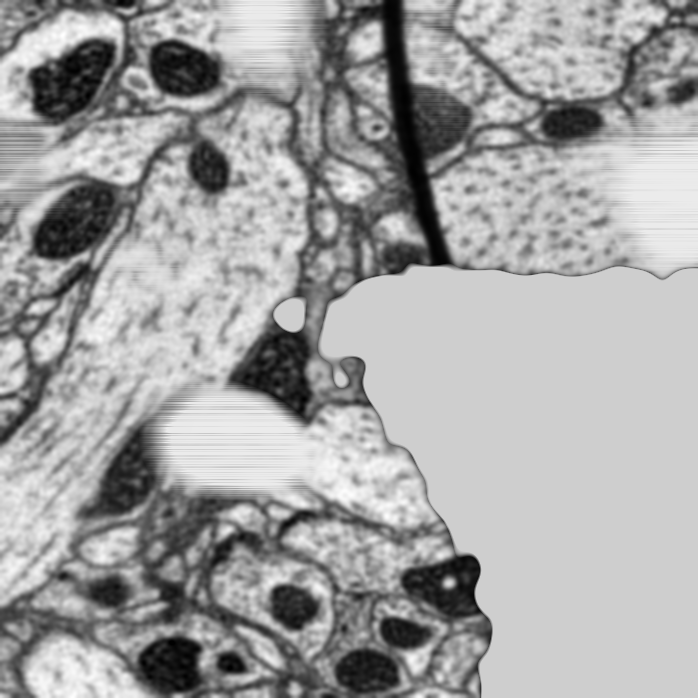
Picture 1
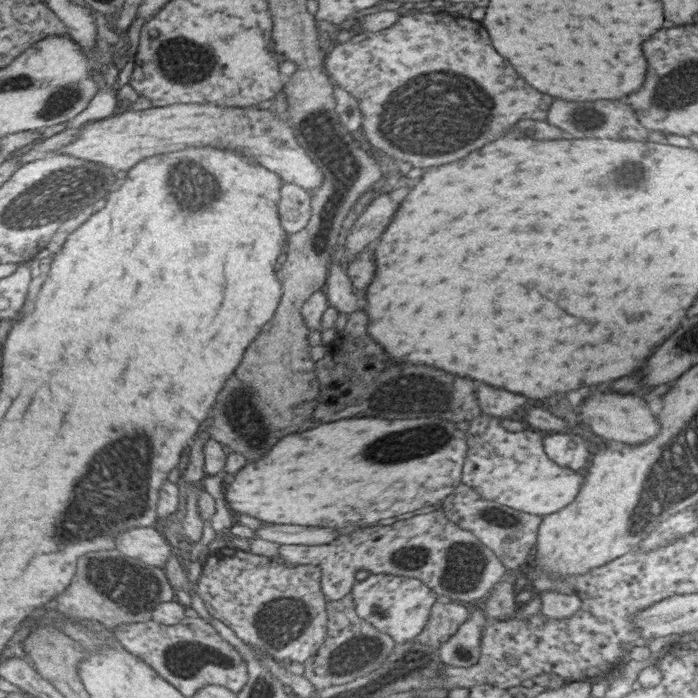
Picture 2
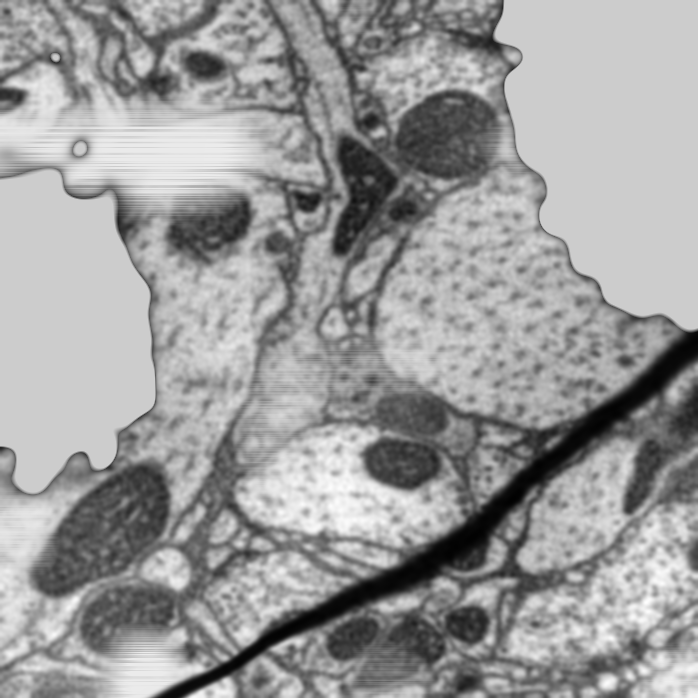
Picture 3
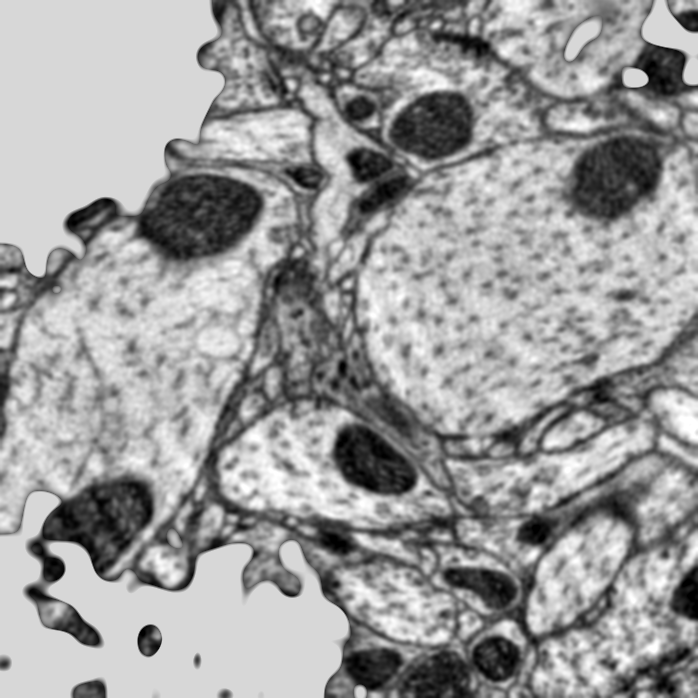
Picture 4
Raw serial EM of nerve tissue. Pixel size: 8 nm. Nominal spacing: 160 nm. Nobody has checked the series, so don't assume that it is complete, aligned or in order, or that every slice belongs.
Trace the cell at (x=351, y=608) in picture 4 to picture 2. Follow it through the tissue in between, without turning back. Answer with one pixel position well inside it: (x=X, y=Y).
(x=400, y=606)

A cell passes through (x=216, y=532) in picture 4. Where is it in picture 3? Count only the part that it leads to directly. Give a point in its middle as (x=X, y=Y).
(x=228, y=523)

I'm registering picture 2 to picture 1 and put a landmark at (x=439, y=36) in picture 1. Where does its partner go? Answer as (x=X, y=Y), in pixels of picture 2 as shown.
(x=470, y=27)

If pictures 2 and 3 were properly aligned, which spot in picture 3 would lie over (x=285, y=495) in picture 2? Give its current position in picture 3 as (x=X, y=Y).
(x=312, y=495)

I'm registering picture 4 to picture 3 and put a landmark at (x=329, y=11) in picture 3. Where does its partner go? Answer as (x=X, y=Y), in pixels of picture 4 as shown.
(x=310, y=24)

